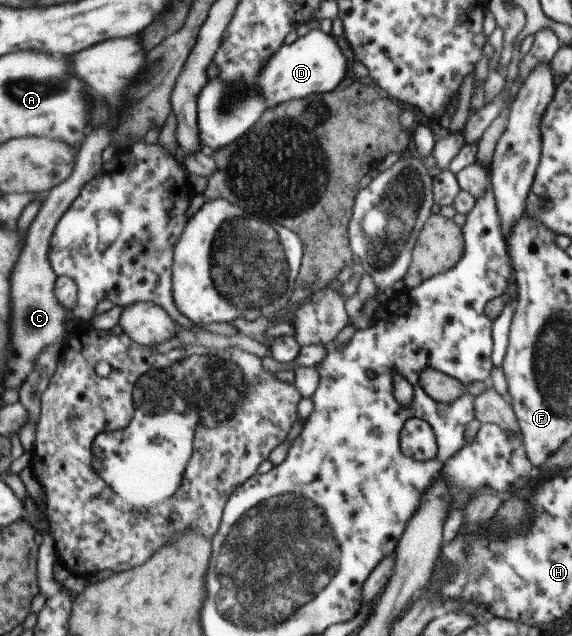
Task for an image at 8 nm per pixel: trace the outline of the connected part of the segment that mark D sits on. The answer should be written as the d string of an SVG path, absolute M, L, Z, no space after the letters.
M312 29L294 43L283 43L279 50L268 58L256 80L267 106L273 108L275 105L301 99L315 92L331 92L337 85L341 85L347 72L347 63L331 34L321 29Z

